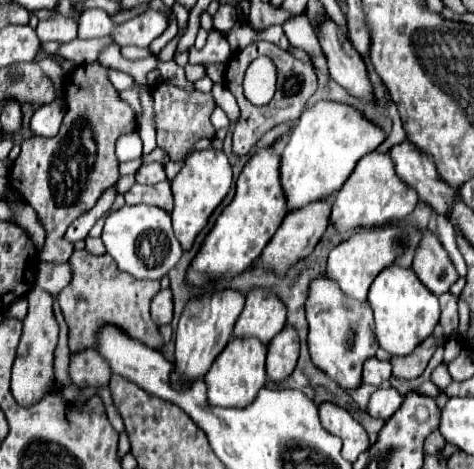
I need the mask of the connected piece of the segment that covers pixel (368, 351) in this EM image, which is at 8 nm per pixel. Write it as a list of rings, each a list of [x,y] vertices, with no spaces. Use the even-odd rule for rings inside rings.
[[[318,278],[310,284],[306,302],[308,318],[308,348],[312,362],[326,372],[344,390],[356,390],[362,384],[362,366],[378,350],[374,334],[374,318],[368,302],[356,302],[340,292],[338,284]]]

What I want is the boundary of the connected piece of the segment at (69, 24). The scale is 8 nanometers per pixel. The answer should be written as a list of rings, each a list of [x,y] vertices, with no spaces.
[[[54,16],[52,20],[42,20],[42,30],[38,30],[40,42],[70,42],[76,38],[76,22],[66,16]]]

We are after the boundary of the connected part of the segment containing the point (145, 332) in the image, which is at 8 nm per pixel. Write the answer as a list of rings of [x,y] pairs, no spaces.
[[[86,250],[72,252],[70,270],[72,270],[72,280],[58,294],[58,302],[70,330],[72,352],[94,346],[96,330],[102,324],[114,324],[122,328],[132,338],[138,338],[150,348],[158,348],[158,350],[162,348],[158,326],[150,318],[150,300],[160,290],[158,280],[134,280],[134,276],[120,272],[108,254],[94,256]]]

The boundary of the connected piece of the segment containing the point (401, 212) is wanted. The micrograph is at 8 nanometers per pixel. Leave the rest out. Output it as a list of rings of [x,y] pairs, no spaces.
[[[366,154],[356,164],[354,172],[348,176],[348,180],[338,190],[330,222],[336,228],[336,232],[350,232],[362,226],[382,226],[392,220],[404,220],[418,204],[418,194],[414,188],[406,186],[394,172],[394,164],[388,154]]]

